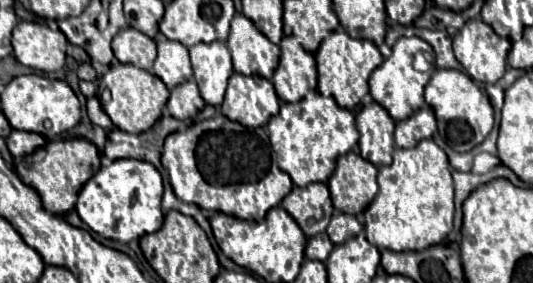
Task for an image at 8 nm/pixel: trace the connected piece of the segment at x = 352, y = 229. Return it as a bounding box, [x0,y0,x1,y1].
[326,210,362,246]

